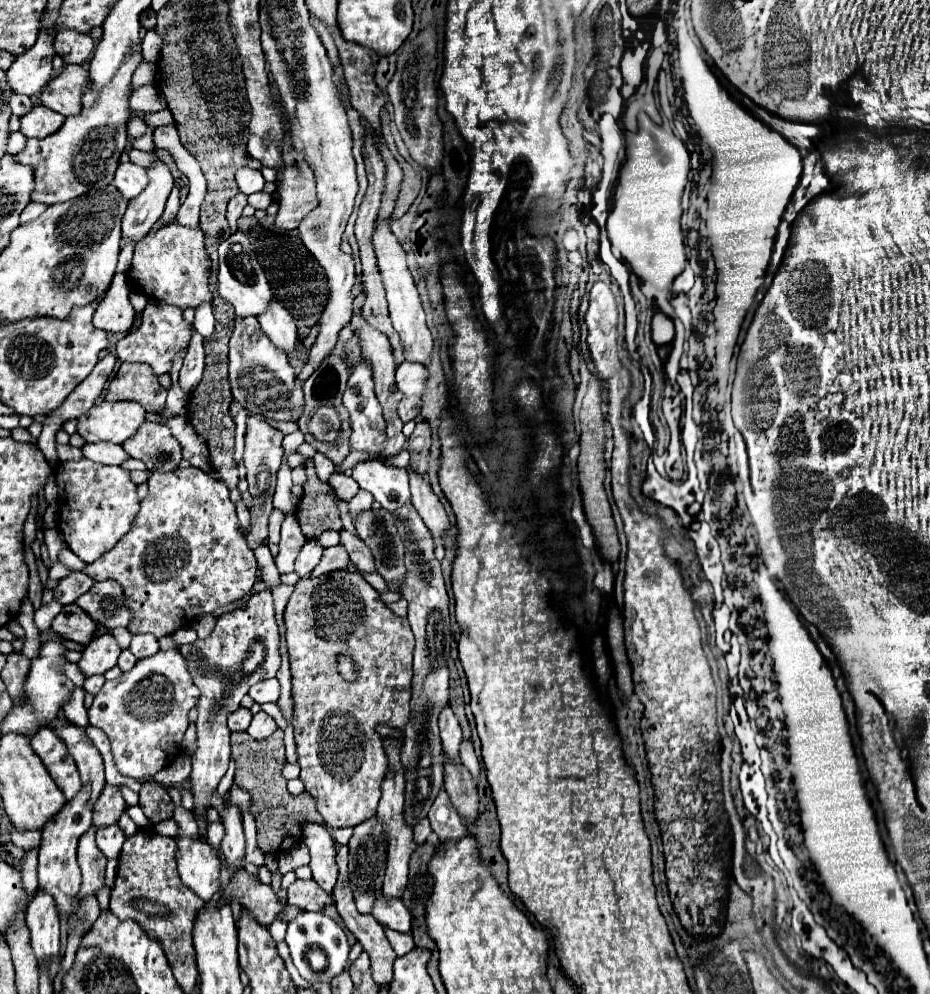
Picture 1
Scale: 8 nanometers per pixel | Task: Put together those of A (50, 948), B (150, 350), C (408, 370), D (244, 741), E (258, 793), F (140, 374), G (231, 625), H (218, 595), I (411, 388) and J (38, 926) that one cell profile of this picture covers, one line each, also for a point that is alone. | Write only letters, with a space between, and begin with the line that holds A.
A J
B
C I
D E
F
G
H

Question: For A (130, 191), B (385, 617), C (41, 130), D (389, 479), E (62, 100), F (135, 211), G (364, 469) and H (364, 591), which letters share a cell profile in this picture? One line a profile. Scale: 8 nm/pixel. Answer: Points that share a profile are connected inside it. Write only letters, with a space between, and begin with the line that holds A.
A
B H
C
D G
E
F

